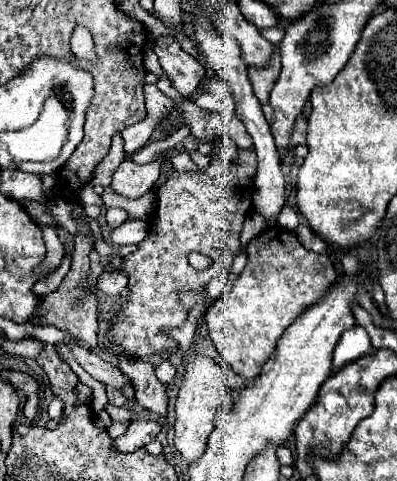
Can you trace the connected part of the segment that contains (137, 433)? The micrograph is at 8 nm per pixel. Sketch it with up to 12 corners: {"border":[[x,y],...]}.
{"border":[[153,420],[131,422],[117,438],[119,452],[147,446],[161,432]]}

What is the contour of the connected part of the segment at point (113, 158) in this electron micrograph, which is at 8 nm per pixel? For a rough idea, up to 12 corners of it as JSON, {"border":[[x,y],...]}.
{"border":[[115,134],[111,152],[101,161],[89,184],[109,186],[125,158],[123,138]]}

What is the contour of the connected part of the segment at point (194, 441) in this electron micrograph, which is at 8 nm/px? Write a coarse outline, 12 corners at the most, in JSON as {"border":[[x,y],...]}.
{"border":[[189,358],[175,402],[175,448],[203,456],[217,408],[231,400],[223,368]]}

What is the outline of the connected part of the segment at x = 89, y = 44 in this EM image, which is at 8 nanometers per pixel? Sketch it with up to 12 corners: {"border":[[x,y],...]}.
{"border":[[75,26],[71,52],[95,62],[93,36],[89,28]]}

